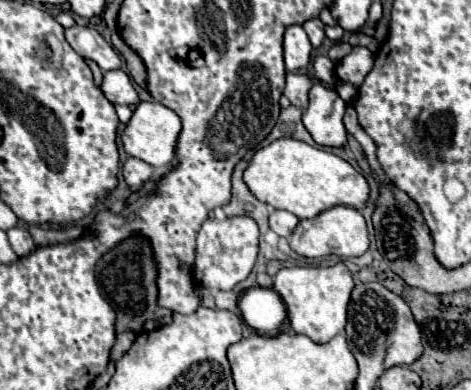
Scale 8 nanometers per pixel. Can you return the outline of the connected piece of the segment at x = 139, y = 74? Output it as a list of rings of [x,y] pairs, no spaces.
[[[112,34],[112,46],[116,48],[116,52],[120,50],[120,54],[124,56],[126,68],[128,68],[130,76],[134,78],[134,82],[140,84],[142,88],[146,88],[146,70],[144,70],[144,62],[140,60],[140,56],[118,34]]]

